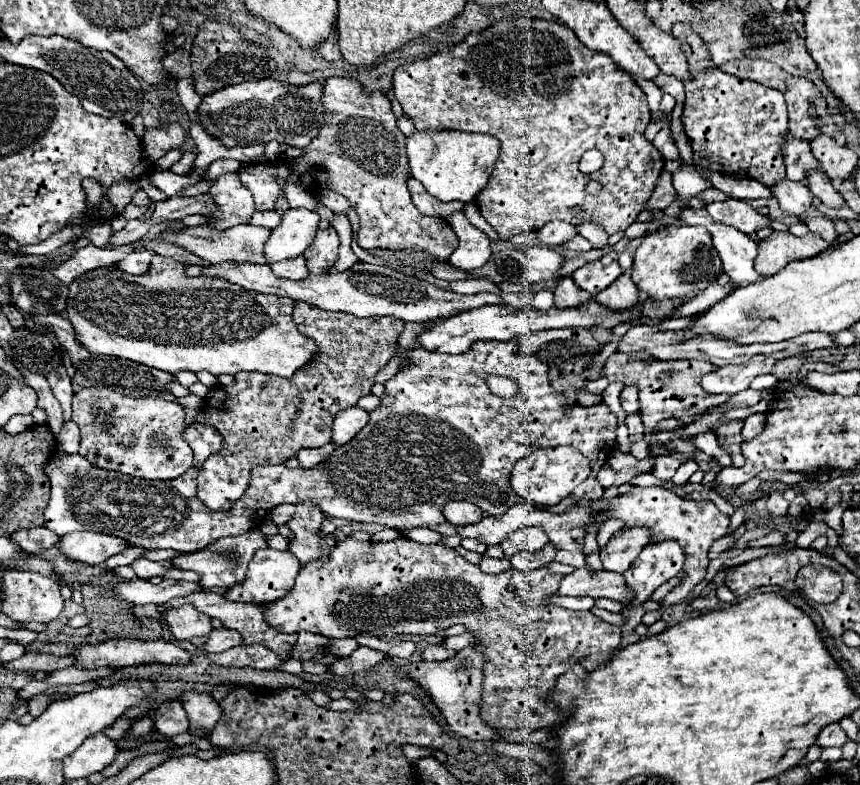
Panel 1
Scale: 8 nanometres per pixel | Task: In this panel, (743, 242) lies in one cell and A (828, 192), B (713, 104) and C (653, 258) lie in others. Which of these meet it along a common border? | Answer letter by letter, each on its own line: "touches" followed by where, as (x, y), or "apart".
A: apart
B: apart
C: touches (711, 242)

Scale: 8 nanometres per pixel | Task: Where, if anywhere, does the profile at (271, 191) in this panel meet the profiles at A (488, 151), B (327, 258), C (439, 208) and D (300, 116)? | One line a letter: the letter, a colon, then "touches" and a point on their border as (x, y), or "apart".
A: touches (406, 156)
B: apart
C: touches (416, 206)
D: touches (323, 117)

